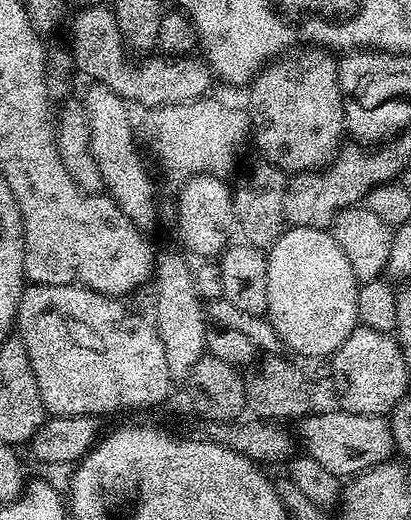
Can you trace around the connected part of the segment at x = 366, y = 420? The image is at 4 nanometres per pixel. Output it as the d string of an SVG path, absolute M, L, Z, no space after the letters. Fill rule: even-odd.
M334 410L335 412L319 412L314 414L308 414L298 421L297 427L299 427L299 436L297 432L297 440L303 443L302 451L308 456L312 456L317 462L321 462L321 466L325 466L327 472L331 472L334 476L340 478L351 478L360 472L365 472L369 468L376 468L379 464L386 464L392 459L395 452L395 439L391 433L391 425L384 417L381 416L366 416L365 414L353 414L352 412L344 412L342 410Z

